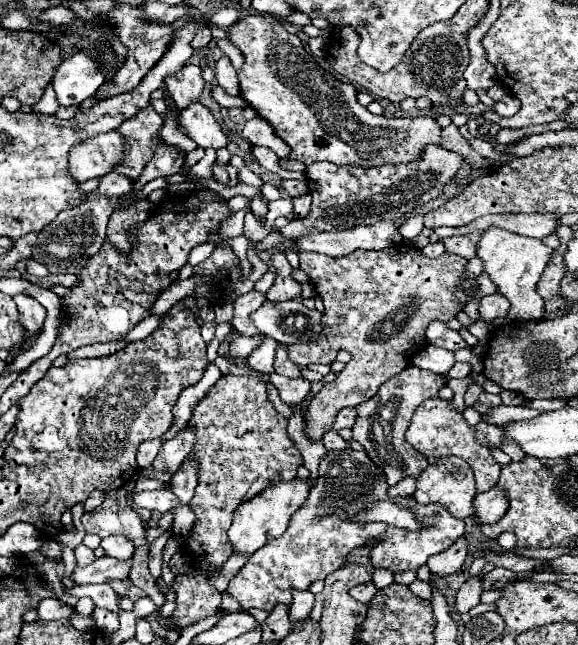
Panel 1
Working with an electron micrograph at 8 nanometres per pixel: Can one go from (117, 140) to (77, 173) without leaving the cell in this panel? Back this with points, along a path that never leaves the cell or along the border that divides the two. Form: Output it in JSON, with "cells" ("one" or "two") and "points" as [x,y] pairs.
{"cells":"one","points":[[93,143]]}

